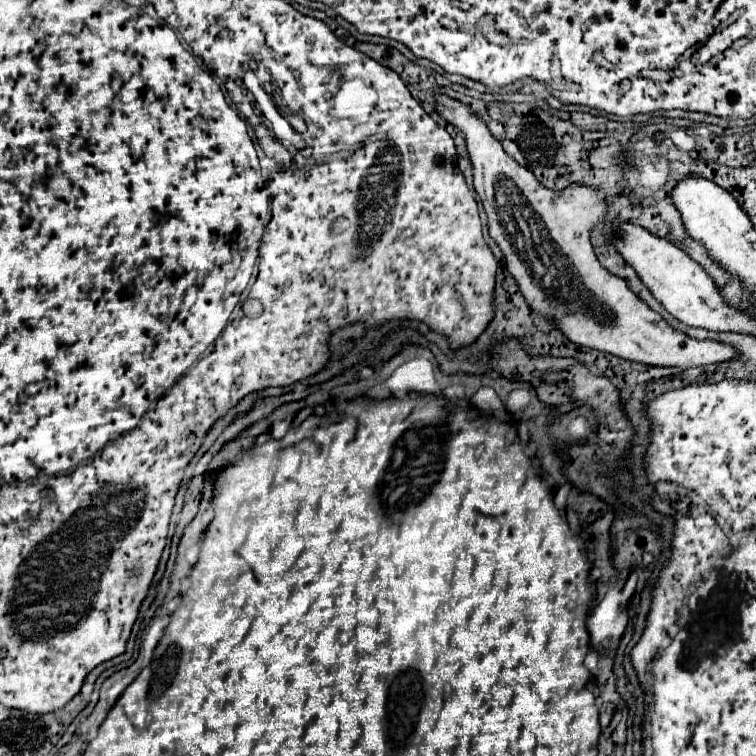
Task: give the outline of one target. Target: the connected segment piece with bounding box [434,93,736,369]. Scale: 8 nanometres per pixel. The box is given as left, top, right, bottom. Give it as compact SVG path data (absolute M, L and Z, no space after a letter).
M440 93L434 97L434 109L454 127L458 127L466 139L468 155L474 169L474 189L482 199L484 211L488 215L490 237L502 249L510 275L516 279L528 305L534 311L544 313L546 319L552 319L572 343L598 349L604 353L612 353L616 357L644 363L644 365L664 365L664 367L676 365L684 369L708 365L708 363L720 363L736 355L736 351L730 345L716 343L716 341L698 341L684 333L674 331L658 313L654 313L644 301L640 301L626 287L624 279L618 279L610 275L606 269L602 269L590 243L590 231L596 225L600 225L608 213L608 203L604 197L600 197L598 189L590 185L576 185L576 183L568 185L562 191L546 189L544 185L538 183L538 179L530 169L516 163L502 149L500 141L492 137L486 123L466 103Z

